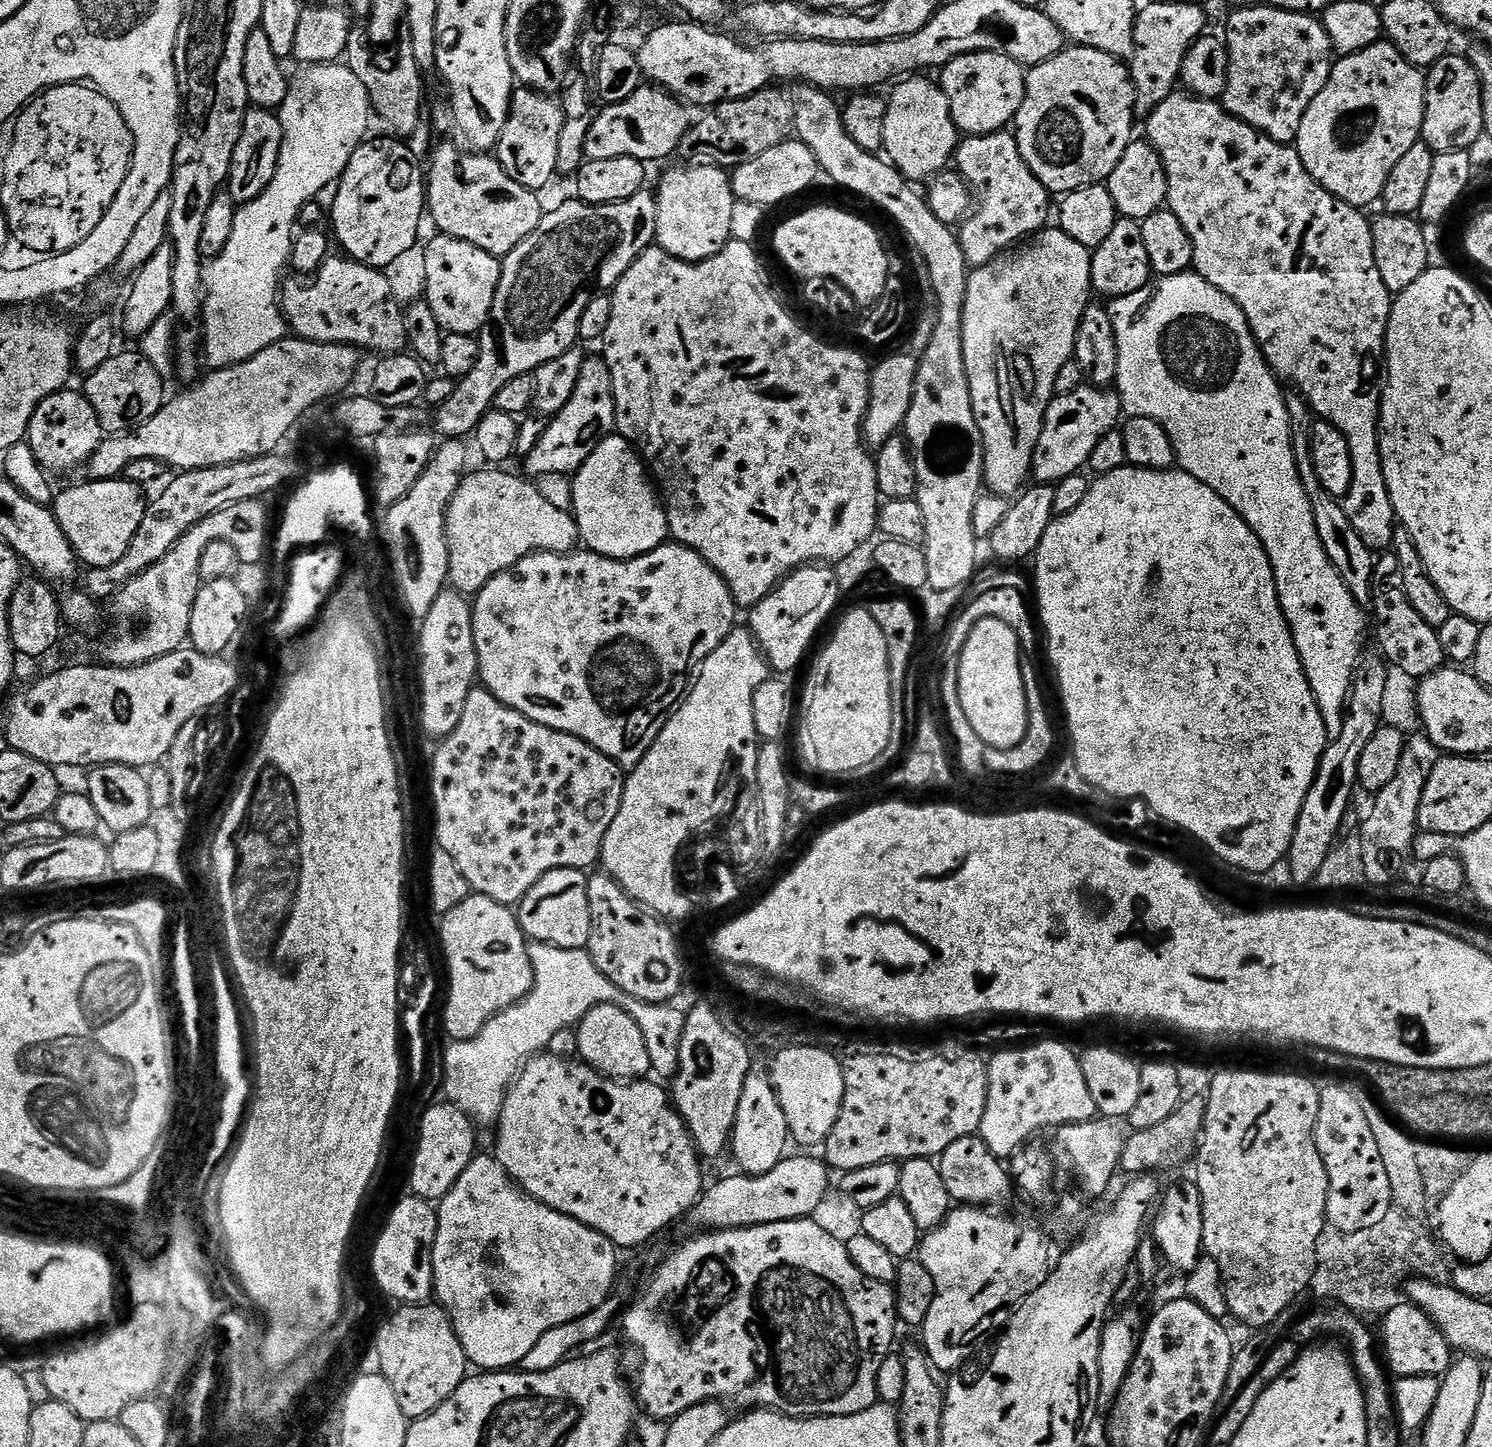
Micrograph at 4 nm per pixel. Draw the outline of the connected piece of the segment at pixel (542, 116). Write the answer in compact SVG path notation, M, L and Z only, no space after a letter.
M523 86L512 94L512 106L500 131L500 141L496 144L494 155L500 165L518 182L531 192L539 193L552 179L558 176L558 138L564 125L564 110L555 99L537 94Z

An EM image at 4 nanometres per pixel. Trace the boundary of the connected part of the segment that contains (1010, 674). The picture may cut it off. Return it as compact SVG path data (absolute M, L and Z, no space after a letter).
M986 617L974 625L959 654L956 669L962 714L973 726L985 749L1010 750L1026 738L1027 694L1020 656L1022 649L1016 628L998 617Z

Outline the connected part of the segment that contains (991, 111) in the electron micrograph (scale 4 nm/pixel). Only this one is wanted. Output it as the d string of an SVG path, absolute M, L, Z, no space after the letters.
M971 52L945 64L939 73L938 83L950 102L952 121L957 129L970 136L985 136L991 132L1003 132L1015 121L1026 94L1025 79L1025 65L1014 62L1014 58L1006 58L997 52Z

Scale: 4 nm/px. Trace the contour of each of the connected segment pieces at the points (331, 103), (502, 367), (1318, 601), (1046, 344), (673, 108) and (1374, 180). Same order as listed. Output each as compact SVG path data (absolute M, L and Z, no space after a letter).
M347 63L309 64L300 71L304 72L291 77L288 93L286 94L286 102L282 102L282 106L278 109L280 125L282 126L282 146L280 147L278 166L274 170L274 178L270 182L270 186L266 186L266 190L262 190L262 194L258 194L258 198L254 198L249 204L242 204L237 207L236 217L234 218L234 231L230 234L230 242L226 242L226 246L218 256L211 257L209 264L212 265L209 268L207 265L204 272L204 290L206 295L202 300L202 348L206 353L207 363L209 360L213 369L228 368L231 364L241 364L244 360L249 360L254 354L266 350L266 346L274 346L274 342L285 339L286 321L281 305L278 303L282 296L282 279L280 280L280 275L283 274L284 268L286 272L292 258L292 241L298 228L300 211L307 203L315 201L320 196L318 194L323 188L329 187L328 189L331 189L339 181L340 176L346 170L346 166L354 154L354 150L358 150L358 146L363 144L369 135L368 123L374 120L374 109L370 94L366 90L366 86L362 86L362 78L358 78L358 74L354 74L354 70L350 70Z
M645 190L617 204L583 204L569 198L556 209L545 211L534 234L530 234L510 254L503 257L500 265L500 281L494 294L494 306L487 324L480 329L480 353L474 370L457 383L452 396L435 411L433 429L445 439L465 439L475 433L478 422L495 405L498 390L519 376L527 376L551 359L565 354L577 343L580 331L578 322L582 310L586 310L593 298L607 293L630 270L630 266L656 238L656 198Z
M1192 270L1153 279L1142 290L1134 290L1134 294L1115 297L1107 305L1107 310L1112 316L1114 334L1117 338L1118 360L1114 388L1119 395L1121 409L1128 416L1154 418L1154 422L1161 424L1166 430L1166 434L1170 434L1170 442L1176 451L1176 464L1179 471L1188 472L1194 478L1198 478L1198 482L1210 486L1210 490L1214 490L1214 494L1218 494L1224 499L1247 522L1250 530L1254 530L1254 534L1262 542L1262 546L1270 558L1270 566L1274 570L1274 582L1278 590L1280 605L1292 631L1298 654L1302 658L1302 666L1306 670L1310 690L1314 690L1318 710L1322 710L1322 722L1328 731L1328 738L1329 740L1338 738L1338 734L1342 734L1342 722L1352 686L1352 676L1356 673L1356 664L1360 661L1366 648L1364 645L1364 616L1366 616L1366 612L1354 598L1354 594L1350 594L1350 590L1346 586L1346 582L1342 582L1338 570L1334 570L1334 566L1318 538L1318 530L1314 526L1314 510L1310 506L1310 498L1306 498L1306 490L1302 490L1298 466L1294 462L1290 418L1284 401L1286 392L1285 389L1280 389L1282 384L1276 373L1264 363L1264 353L1261 352L1260 345L1257 344L1254 334L1250 330L1246 314L1242 314L1238 302L1226 298L1226 294L1222 294L1222 290L1218 290L1218 286L1210 286L1210 282L1206 282L1206 278L1196 275Z
M1058 226L1045 227L1043 232L1037 232L1027 242L1001 252L988 264L981 268L972 268L966 290L966 306L962 318L962 350L966 358L966 378L970 382L970 402L973 403L974 418L977 419L978 430L981 432L981 442L984 445L984 479L987 491L994 496L1012 498L1029 483L1032 470L1032 452L1036 449L1036 436L1032 416L1042 418L1048 409L1048 403L1054 395L1054 378L1058 378L1058 370L1073 359L1075 340L1083 314L1090 305L1088 295L1093 295L1092 286L1092 252L1082 242L1074 242L1070 234L1063 232Z
M641 86L637 92L630 94L626 102L609 104L601 107L595 113L590 134L586 134L586 146L584 155L590 160L601 160L602 158L638 158L645 162L651 160L664 160L668 155L675 153L679 149L682 138L688 132L690 119L688 120L689 109L681 101L677 100L671 92L665 92L659 86Z
M1377 42L1366 46L1366 50L1340 56L1332 65L1326 86L1322 86L1318 98L1314 98L1306 114L1302 114L1302 126L1298 126L1294 145L1302 158L1302 166L1306 166L1308 173L1342 202L1353 204L1361 210L1367 209L1367 204L1375 200L1377 203L1383 197L1390 170L1394 170L1410 146L1421 143L1425 79L1421 69L1406 62L1398 49L1387 42Z

